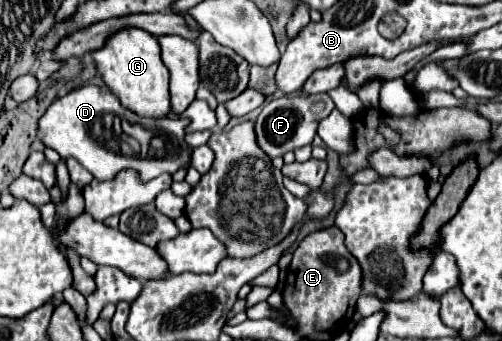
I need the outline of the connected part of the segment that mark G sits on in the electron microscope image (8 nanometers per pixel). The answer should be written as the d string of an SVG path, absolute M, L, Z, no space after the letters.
M124 28L112 34L108 42L96 52L92 52L96 62L96 70L100 72L102 80L110 88L116 98L140 116L150 118L164 118L170 112L170 92L168 82L170 74L160 56L160 44L156 36L140 30L140 28Z

